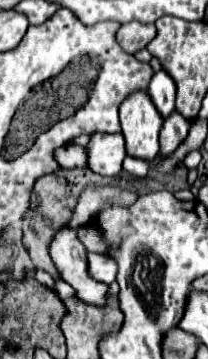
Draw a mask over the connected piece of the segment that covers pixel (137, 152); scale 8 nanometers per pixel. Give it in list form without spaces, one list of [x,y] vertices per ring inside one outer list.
[[[132,92],[132,96],[120,104],[120,124],[128,156],[152,162],[158,156],[158,132],[162,122],[164,118],[148,92]]]

